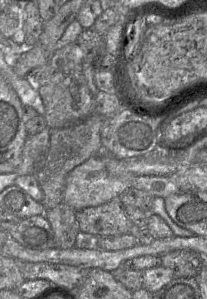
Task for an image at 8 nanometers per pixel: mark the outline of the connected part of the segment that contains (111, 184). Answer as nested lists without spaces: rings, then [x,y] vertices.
[[[94,155],[82,164],[76,166],[66,177],[63,202],[75,211],[95,207],[118,199],[119,196],[129,189],[130,181],[118,178],[110,174],[101,159],[100,155]]]

